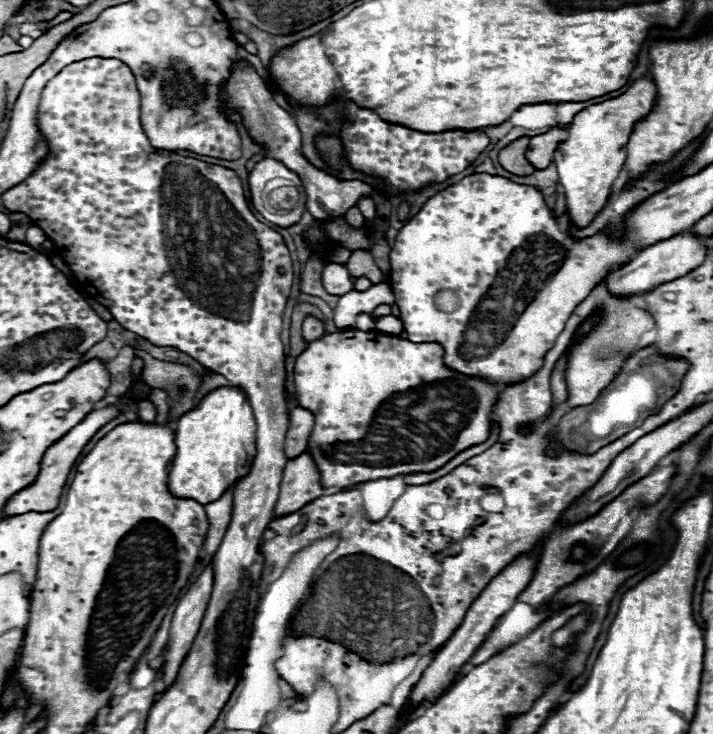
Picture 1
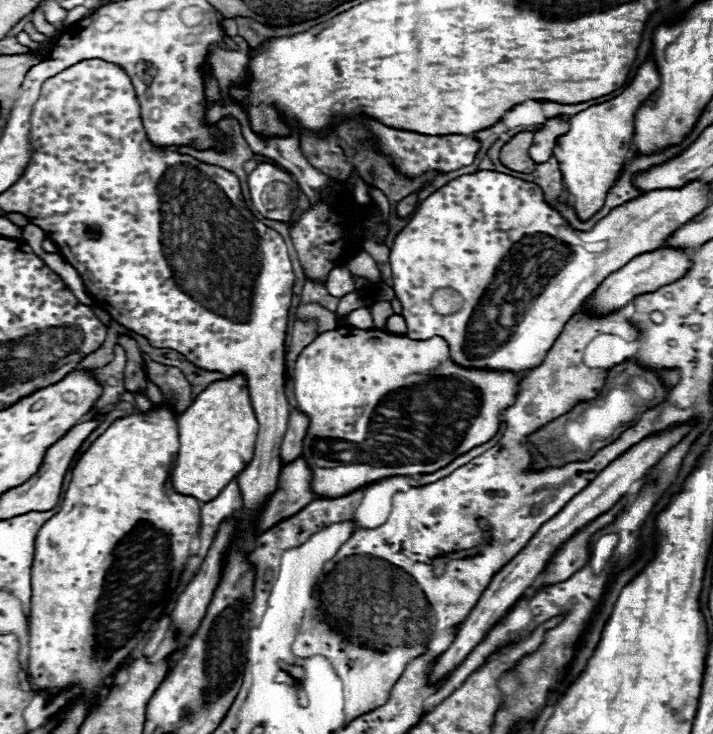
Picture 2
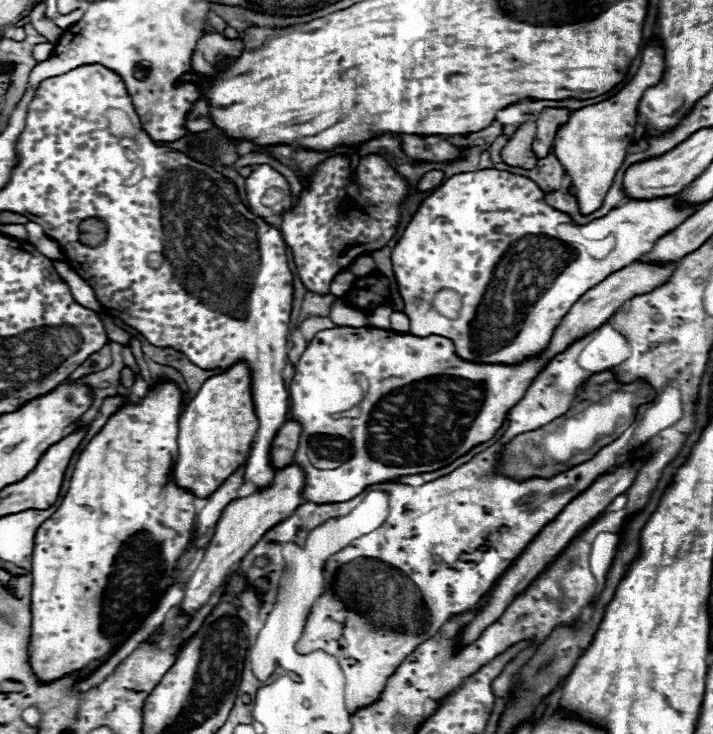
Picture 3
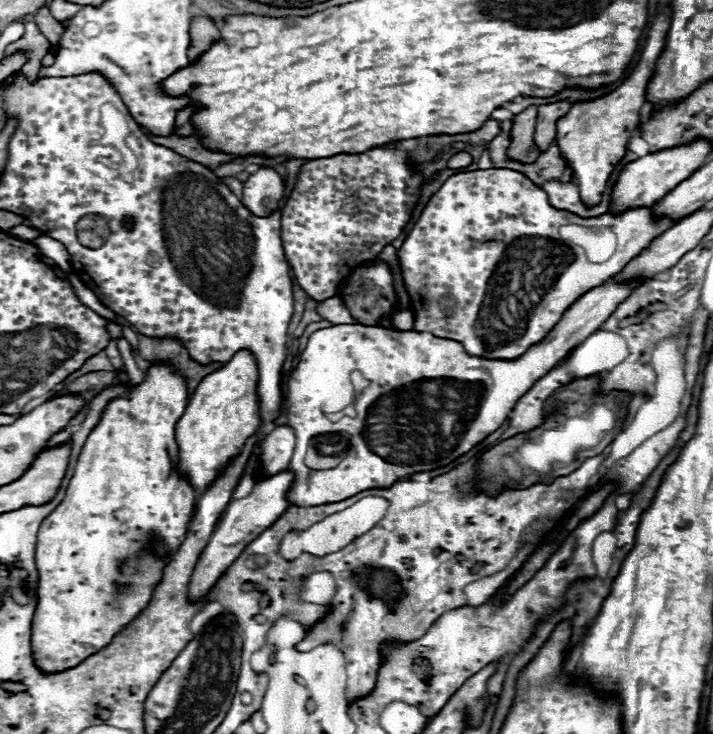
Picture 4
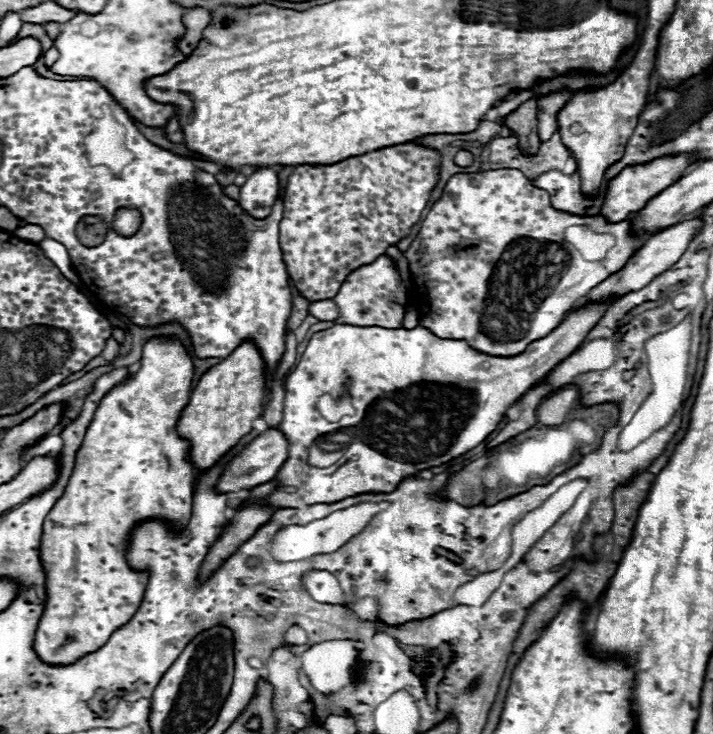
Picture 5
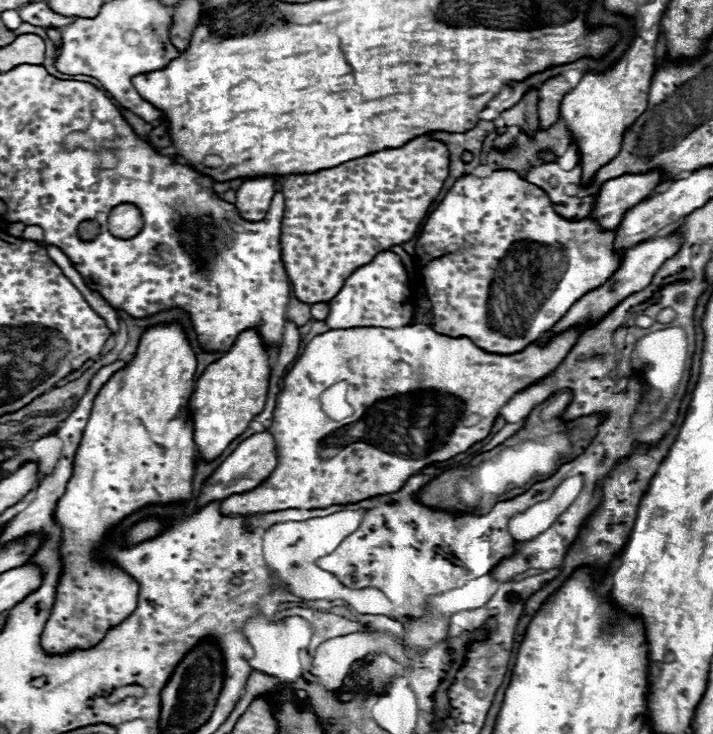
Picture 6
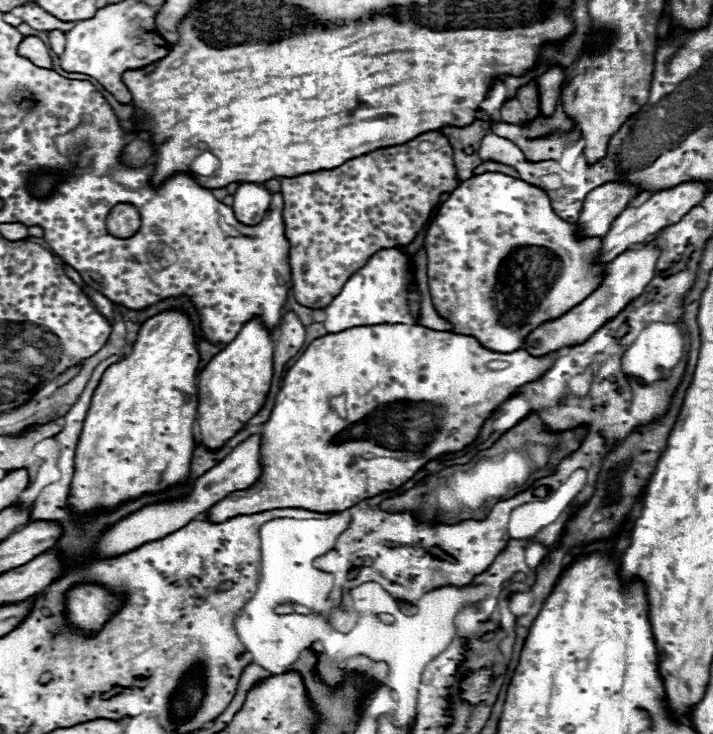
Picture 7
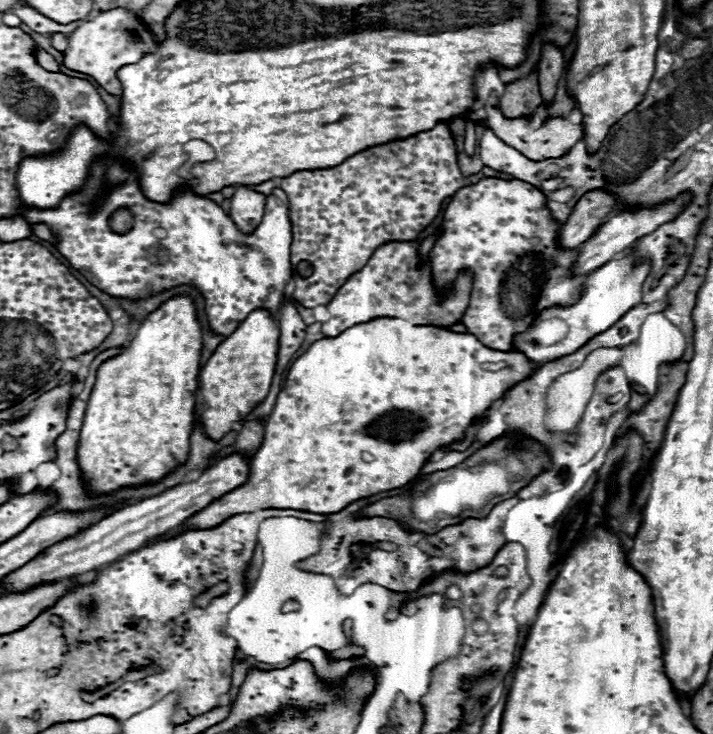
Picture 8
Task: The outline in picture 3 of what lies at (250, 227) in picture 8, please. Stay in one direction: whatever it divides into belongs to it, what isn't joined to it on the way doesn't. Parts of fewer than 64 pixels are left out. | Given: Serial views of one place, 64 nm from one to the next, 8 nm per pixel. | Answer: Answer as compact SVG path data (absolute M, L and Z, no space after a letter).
M260 164L248 178L246 178L246 200L250 204L250 210L258 216L266 216L262 212L264 206L260 206L260 198L262 194L266 194L268 188L282 188L286 190L286 178L276 172L274 168L270 168L268 164Z

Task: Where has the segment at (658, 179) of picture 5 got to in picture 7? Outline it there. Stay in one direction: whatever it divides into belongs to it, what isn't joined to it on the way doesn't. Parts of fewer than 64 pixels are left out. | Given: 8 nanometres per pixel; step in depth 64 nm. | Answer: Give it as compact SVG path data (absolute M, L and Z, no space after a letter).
M604 184L592 190L584 202L582 210L578 214L576 236L578 238L592 238L608 232L608 226L616 220L616 216L626 208L626 204L636 198L638 192L626 184Z

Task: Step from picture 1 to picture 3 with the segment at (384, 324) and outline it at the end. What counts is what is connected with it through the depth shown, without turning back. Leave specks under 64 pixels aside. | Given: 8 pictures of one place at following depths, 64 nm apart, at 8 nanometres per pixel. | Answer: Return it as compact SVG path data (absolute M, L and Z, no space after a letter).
M394 310L390 316L390 322L392 322L392 330L396 330L396 332L408 332L410 330L410 318L404 312Z

